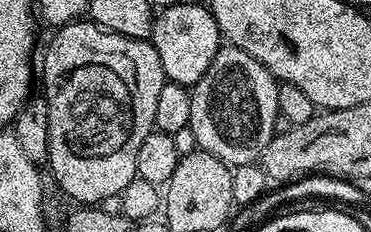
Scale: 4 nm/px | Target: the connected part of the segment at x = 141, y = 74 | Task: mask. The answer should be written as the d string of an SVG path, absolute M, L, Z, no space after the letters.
M76 20L65 26L58 27L54 31L51 43L43 54L43 94L47 104L47 160L46 165L51 166L51 174L55 182L75 201L75 204L103 204L106 198L118 199L123 189L137 177L137 148L141 148L145 136L149 136L155 129L153 112L157 109L157 99L164 84L163 69L161 68L161 56L157 56L157 48L151 41L145 38L130 38L121 36L117 32L98 26L90 20Z

